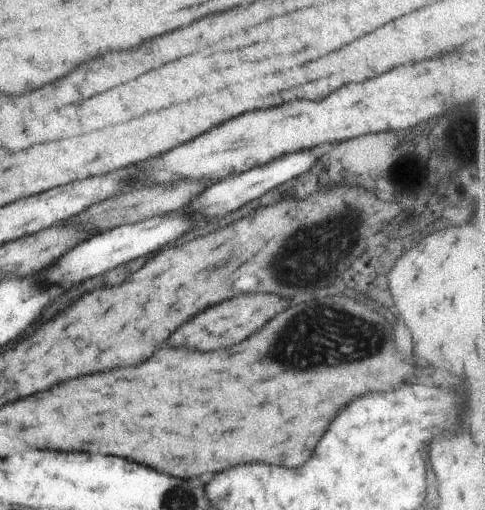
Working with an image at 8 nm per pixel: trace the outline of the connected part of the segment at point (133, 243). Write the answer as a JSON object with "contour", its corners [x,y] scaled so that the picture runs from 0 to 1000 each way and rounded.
{"contour":[[[365,414],[344,420],[344,424],[328,422],[278,439],[249,441],[235,449],[196,459],[167,478],[159,476],[138,494],[138,514],[134,514],[134,498],[126,506],[118,506],[105,518],[105,533],[101,525],[93,529],[89,545],[101,561],[138,561],[151,553],[167,553],[179,545],[192,545],[200,537],[212,537],[221,529],[233,529],[245,518],[262,518],[266,510],[278,510],[287,502],[303,502],[311,494],[320,494],[324,486],[336,486],[348,475],[361,475],[369,463],[377,463],[377,455],[390,455],[398,447],[398,431],[377,424],[377,416]]]}

